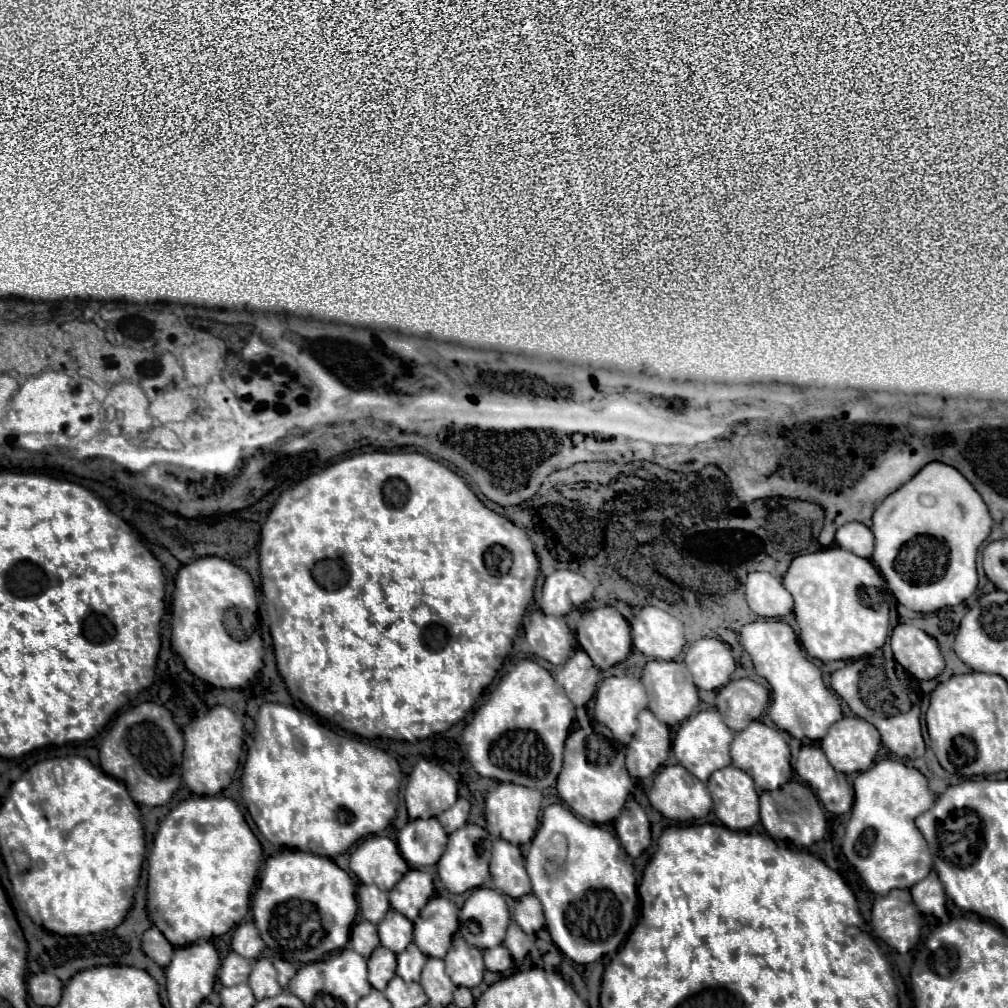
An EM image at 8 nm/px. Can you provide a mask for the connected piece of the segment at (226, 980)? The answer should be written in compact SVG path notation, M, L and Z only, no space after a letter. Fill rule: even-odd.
M228 952L228 956L222 960L222 966L218 970L218 978L224 986L234 986L246 982L250 976L250 962L236 952Z

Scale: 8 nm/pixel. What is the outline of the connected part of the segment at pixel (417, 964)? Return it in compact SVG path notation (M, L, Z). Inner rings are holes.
M412 942L404 952L398 954L398 966L396 974L406 982L418 982L422 968L426 964L426 956L418 950L418 946Z

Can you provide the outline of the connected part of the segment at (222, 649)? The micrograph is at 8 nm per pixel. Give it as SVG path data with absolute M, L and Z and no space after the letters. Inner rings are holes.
M204 556L182 566L176 574L176 590L171 605L171 645L194 676L216 688L242 688L261 671L264 647L259 632L256 631L248 639L238 642L226 632L222 622L226 610L230 610L232 606L241 606L253 613L257 612L256 588L250 574L244 568L218 556Z

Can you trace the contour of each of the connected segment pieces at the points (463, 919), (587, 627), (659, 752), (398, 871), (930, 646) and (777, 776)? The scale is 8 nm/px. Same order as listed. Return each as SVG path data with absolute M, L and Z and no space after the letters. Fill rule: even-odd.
M476 888L460 910L458 934L480 950L502 944L510 912L502 894L492 888Z
M614 608L586 612L578 624L576 636L582 650L600 670L624 662L632 650L630 624Z
M650 710L638 714L638 730L626 746L626 770L632 778L652 776L670 754L670 730Z
M372 836L360 842L350 854L350 870L364 884L376 884L382 890L390 890L409 867L390 838Z
M898 624L892 630L892 652L896 662L918 680L936 678L944 670L938 642L916 626Z
M758 720L750 722L748 728L734 734L734 740L730 744L730 756L732 756L732 764L736 768L740 768L752 776L752 780L760 792L776 790L776 788L784 786L792 776L790 748L788 748L786 740L782 738L782 734L776 728L770 728Z

